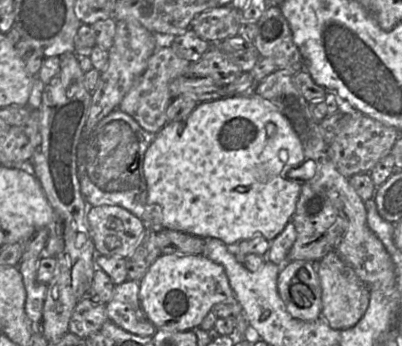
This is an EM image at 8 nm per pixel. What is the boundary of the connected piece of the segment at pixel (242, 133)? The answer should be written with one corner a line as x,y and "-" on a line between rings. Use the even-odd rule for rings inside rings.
253,92
250,94
245,94
245,95
236,95
236,96
226,96
218,100
213,100
213,101
207,101
207,102
200,102
197,107
191,112
191,114
184,120
181,121
175,121
175,122
170,122
167,123
156,135
154,141
151,143
151,145
148,147
148,149
145,152
145,157
144,157
144,176
146,179
146,184
147,184
147,203
149,204
150,207
152,207
152,218
153,218
153,226
147,226
147,228
155,228
155,229
170,229
170,230
177,230
185,233
189,233
192,235
195,235
200,238
217,238
222,240
225,244
230,245
230,244
238,244
240,241
243,240
249,240
254,237
264,237
268,241
273,241
275,238
277,238
285,229
286,225
292,220
293,215
295,214
296,211
296,205
297,201
299,199
300,193
301,193
301,186
298,180
294,180
289,178
289,172
291,170
298,170
298,173
296,174
297,176
301,174
301,172
304,169
304,166
306,163
310,162
312,160
305,160
304,161
304,152
303,152
303,147
302,143
294,131
290,121
284,116
278,109
276,109
273,105
271,105
267,100
262,98
261,96
254,94

